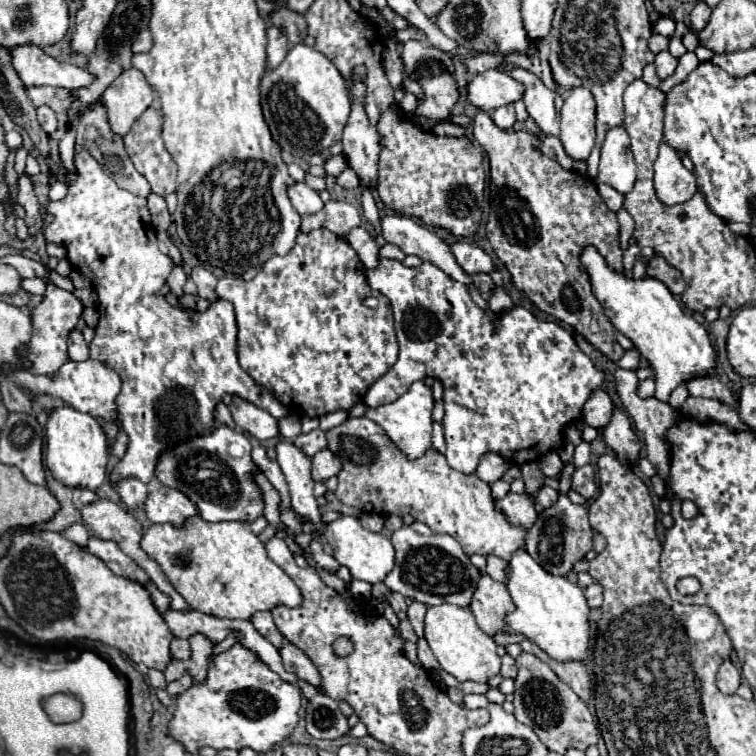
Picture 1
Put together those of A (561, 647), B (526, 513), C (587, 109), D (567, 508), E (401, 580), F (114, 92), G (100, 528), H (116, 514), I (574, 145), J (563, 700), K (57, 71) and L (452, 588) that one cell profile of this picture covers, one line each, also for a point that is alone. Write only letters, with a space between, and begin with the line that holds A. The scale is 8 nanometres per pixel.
A
B
C I
D
E L
F
G H
J
K

